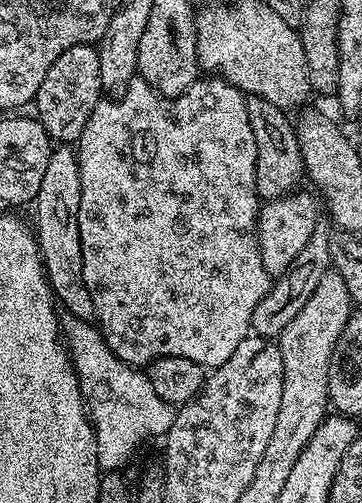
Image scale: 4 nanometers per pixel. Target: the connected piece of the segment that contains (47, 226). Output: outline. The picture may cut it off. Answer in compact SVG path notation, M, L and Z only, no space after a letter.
M68 145L57 146L50 161L46 161L42 189L38 189L34 204L34 234L36 243L40 246L44 273L48 277L53 295L56 296L57 304L63 310L74 313L74 317L92 321L96 318L94 301L90 298L90 289L82 277L82 237L78 233L78 205L81 201L82 181L76 151Z

